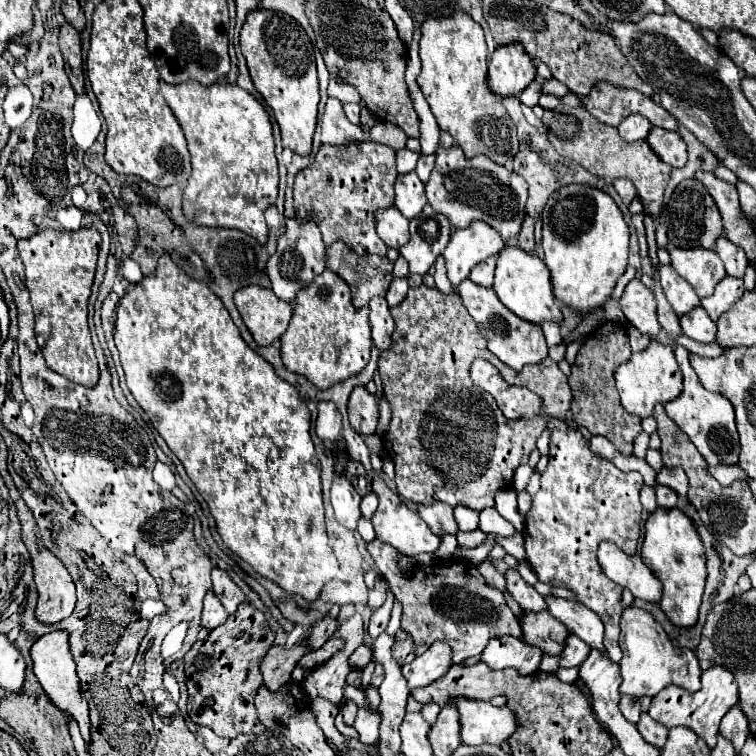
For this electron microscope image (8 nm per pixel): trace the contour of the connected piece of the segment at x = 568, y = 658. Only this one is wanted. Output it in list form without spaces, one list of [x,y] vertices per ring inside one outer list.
[[[570,635],[566,639],[566,643],[564,643],[564,649],[562,649],[560,657],[558,657],[560,667],[576,667],[576,665],[580,665],[586,659],[588,651],[590,651],[590,647],[578,635]]]

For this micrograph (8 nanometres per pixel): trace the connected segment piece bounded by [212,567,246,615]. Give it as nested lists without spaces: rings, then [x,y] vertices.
[[[218,567],[212,569],[212,583],[214,583],[212,591],[218,595],[218,599],[222,601],[224,609],[232,615],[236,611],[236,607],[246,599],[242,589],[228,577],[226,571],[222,571]]]

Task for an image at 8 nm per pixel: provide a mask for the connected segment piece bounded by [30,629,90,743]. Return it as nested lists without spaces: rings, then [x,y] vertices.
[[[50,631],[46,635],[42,635],[30,649],[32,661],[34,661],[34,673],[36,679],[40,681],[42,689],[48,693],[48,697],[52,699],[52,703],[66,715],[72,715],[82,731],[82,737],[86,739],[86,743],[90,741],[90,719],[88,719],[88,705],[86,705],[86,697],[82,697],[80,691],[80,679],[76,675],[76,663],[72,659],[70,653],[70,645],[68,645],[68,631]]]

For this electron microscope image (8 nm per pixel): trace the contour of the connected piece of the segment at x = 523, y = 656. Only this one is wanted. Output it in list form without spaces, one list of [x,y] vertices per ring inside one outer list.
[[[510,635],[490,639],[486,649],[482,651],[482,661],[490,669],[512,667],[520,675],[532,675],[540,671],[542,657],[544,657],[544,651],[540,651],[534,645],[526,645],[522,639],[510,637]]]

